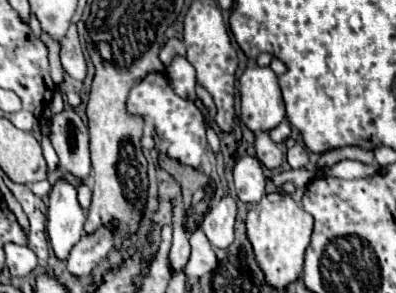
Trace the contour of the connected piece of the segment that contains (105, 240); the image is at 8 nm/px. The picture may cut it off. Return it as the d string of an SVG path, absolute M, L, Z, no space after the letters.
M100 227L94 233L84 233L80 243L74 245L66 261L68 271L76 277L86 277L90 271L108 255L114 247L116 231L110 227Z

